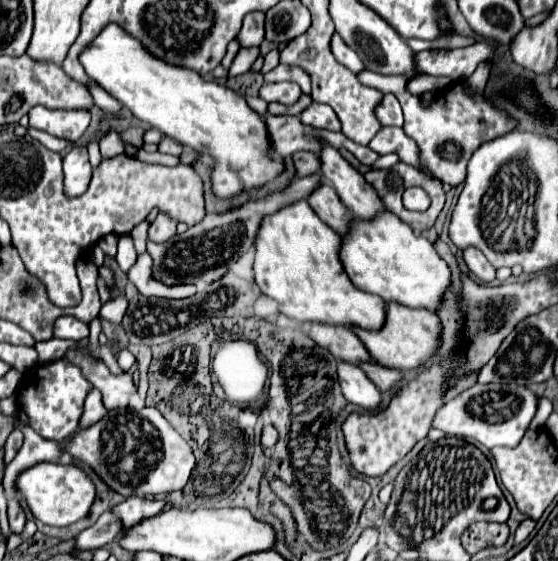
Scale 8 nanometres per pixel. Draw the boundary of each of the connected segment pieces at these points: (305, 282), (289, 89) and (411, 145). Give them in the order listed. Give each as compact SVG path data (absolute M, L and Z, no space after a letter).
M306 200L264 218L254 256L254 274L260 290L278 300L280 314L300 324L330 324L344 328L378 330L386 322L386 302L358 290L340 262L342 238L324 224Z
M278 82L278 84L264 84L260 88L260 98L266 102L280 102L280 104L294 104L300 98L302 90L294 82Z
M384 126L380 128L378 136L374 136L374 140L368 144L374 152L378 154L390 154L396 152L400 156L402 162L418 166L418 148L416 142L412 142L402 128L394 128L394 126Z

